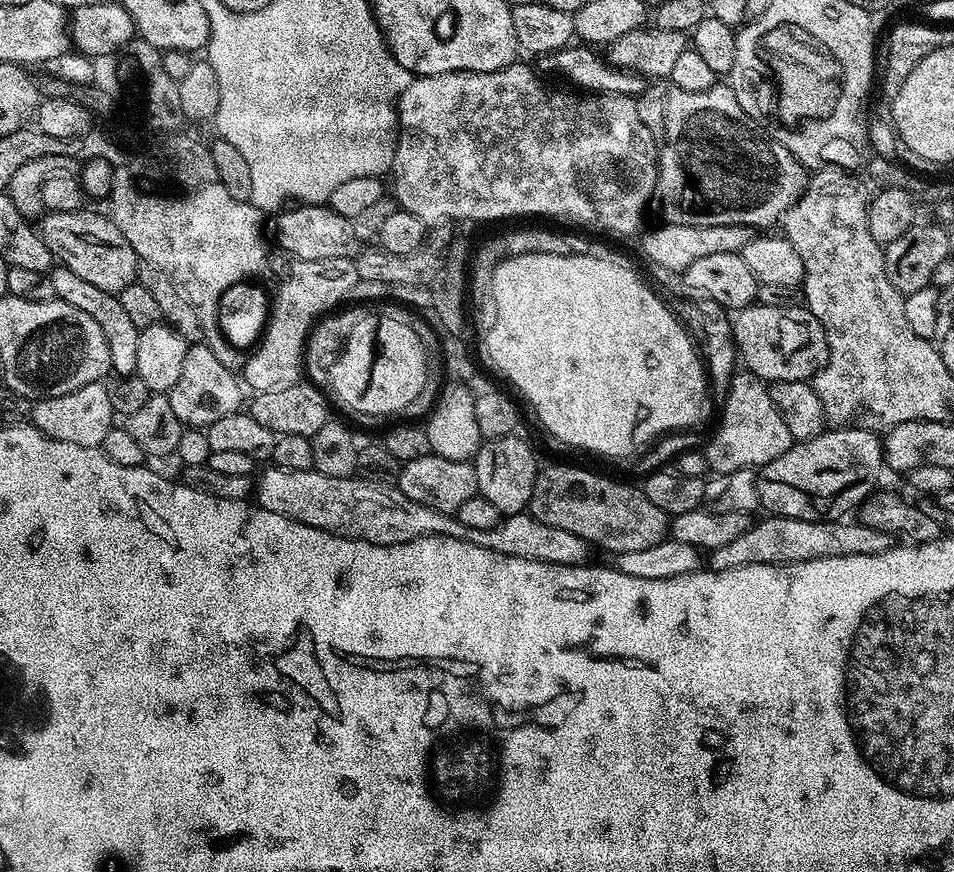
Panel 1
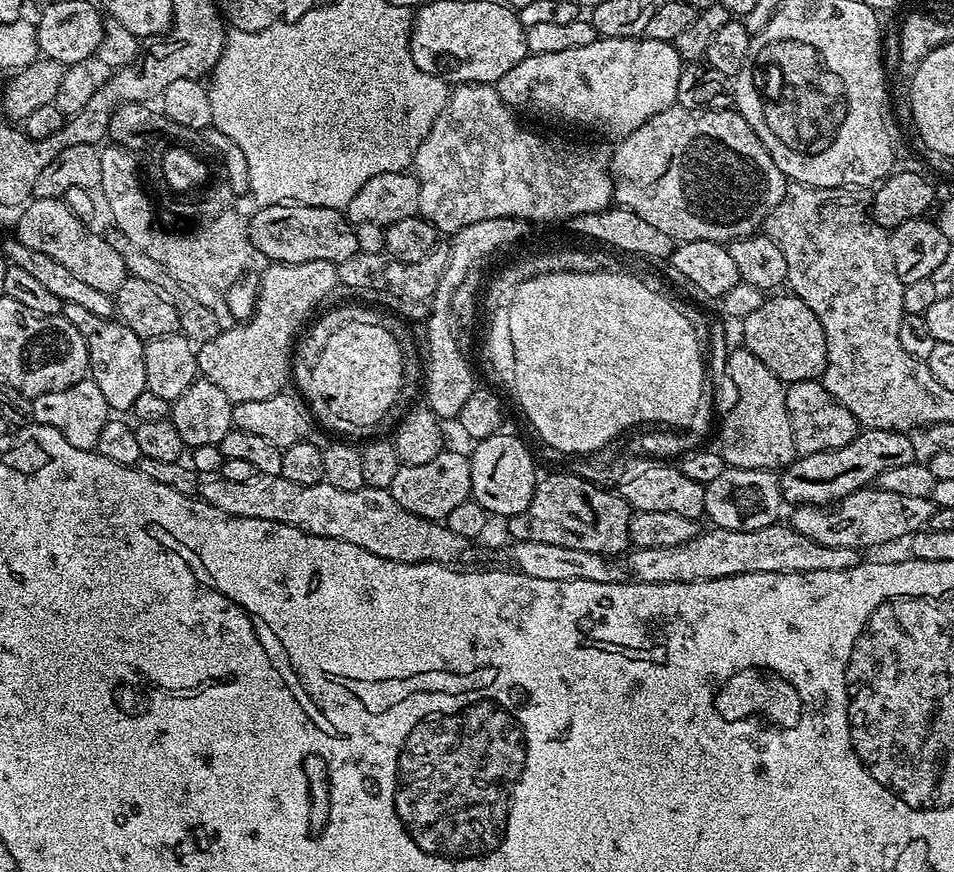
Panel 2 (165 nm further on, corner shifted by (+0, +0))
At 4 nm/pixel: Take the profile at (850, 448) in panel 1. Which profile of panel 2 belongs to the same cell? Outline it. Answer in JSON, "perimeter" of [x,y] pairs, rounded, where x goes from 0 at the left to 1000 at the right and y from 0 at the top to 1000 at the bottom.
{"perimeter":[[[906,491],[898,494],[892,509],[878,516],[866,516],[857,521],[840,523],[817,542],[818,567],[827,579],[857,578],[871,580],[883,571],[895,567],[901,560],[921,552],[928,539],[937,534],[950,534],[961,526],[960,514],[952,495]]]}

